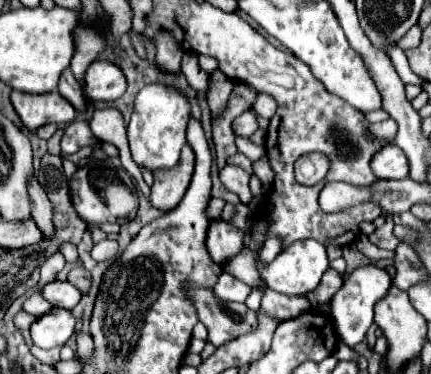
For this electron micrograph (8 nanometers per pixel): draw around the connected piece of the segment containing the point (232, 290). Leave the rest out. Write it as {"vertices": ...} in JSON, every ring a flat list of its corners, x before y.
{"vertices":[[221,274,211,290,213,294,219,294,221,300,231,300,231,302,245,302,245,298,251,292,251,288,245,282,233,278,231,274]]}

